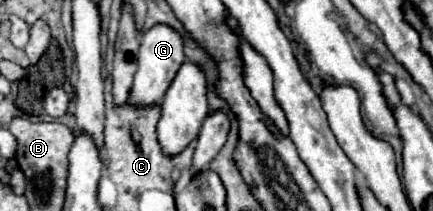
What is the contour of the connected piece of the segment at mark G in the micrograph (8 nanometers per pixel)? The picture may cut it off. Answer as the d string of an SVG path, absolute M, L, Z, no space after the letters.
M158 23L152 29L142 33L142 43L140 43L140 63L138 63L138 71L134 75L134 85L130 89L130 101L132 103L160 103L168 85L172 83L176 71L180 69L180 65L184 63L186 55L184 55L184 39L182 33L176 31L170 25Z

